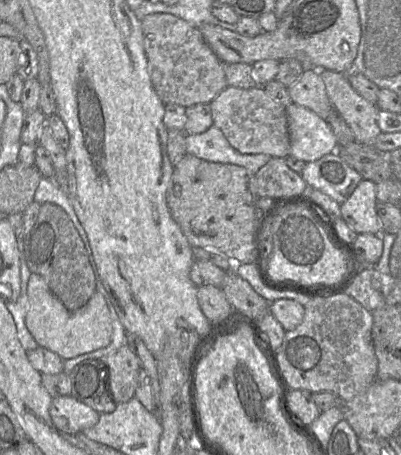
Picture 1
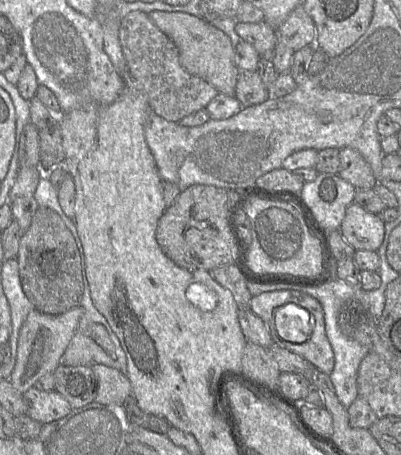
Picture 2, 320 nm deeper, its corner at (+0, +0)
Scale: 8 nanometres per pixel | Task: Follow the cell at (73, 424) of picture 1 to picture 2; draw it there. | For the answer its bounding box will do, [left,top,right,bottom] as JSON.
[23,386,73,424]

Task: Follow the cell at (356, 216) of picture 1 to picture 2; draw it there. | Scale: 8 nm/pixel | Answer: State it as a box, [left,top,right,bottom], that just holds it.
[339,202,385,251]

